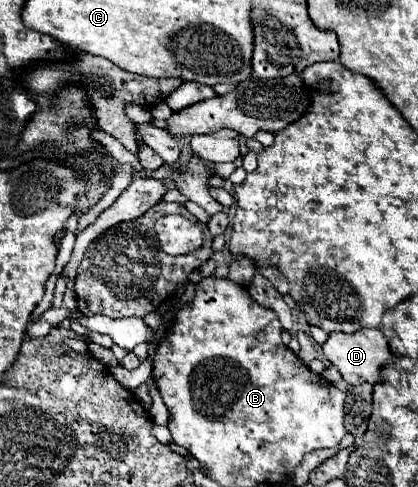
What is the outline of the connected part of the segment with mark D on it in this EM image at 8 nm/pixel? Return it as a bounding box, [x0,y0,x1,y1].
[321,328,393,386]

